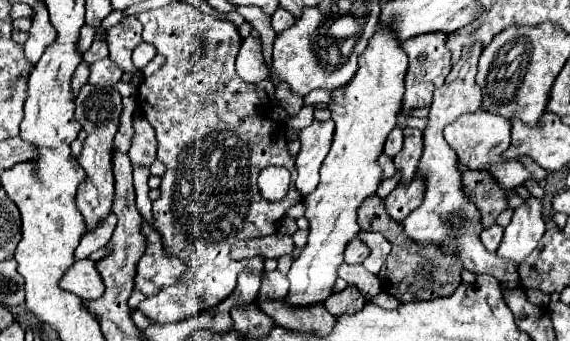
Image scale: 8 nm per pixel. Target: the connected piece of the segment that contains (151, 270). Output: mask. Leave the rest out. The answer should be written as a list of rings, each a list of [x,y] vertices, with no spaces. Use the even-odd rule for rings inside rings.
[[[147,221],[141,225],[141,233],[145,235],[147,249],[143,257],[137,263],[137,275],[135,275],[135,289],[141,291],[145,297],[155,295],[159,289],[165,289],[173,285],[185,271],[183,261],[177,261],[177,257],[167,257],[161,245],[161,237],[153,233]]]

